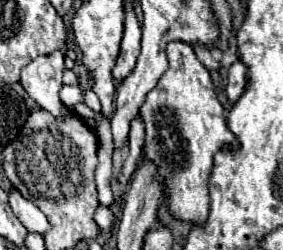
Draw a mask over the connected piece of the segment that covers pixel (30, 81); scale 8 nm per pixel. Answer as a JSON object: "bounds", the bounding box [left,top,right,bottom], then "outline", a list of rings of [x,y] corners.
{"bounds":[21,51,67,115],"outline":[[[53,51],[51,55],[39,55],[21,69],[21,85],[27,95],[53,115],[67,115],[67,107],[59,99],[61,77],[65,71],[65,55]]]}

